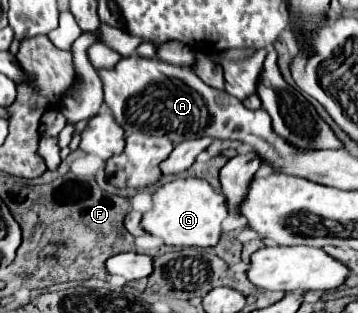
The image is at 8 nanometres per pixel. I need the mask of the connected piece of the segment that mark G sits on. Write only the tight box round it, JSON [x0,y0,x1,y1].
[143,177,227,247]

